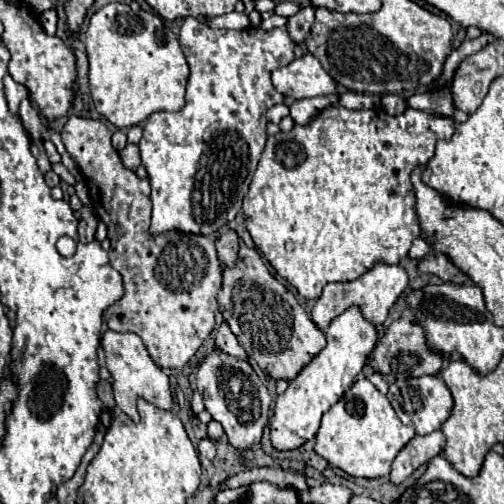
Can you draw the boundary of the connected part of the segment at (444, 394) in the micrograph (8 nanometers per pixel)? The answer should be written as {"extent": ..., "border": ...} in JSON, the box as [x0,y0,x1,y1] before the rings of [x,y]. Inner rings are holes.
{"extent":[388,376,454,434],"border":[[[420,376],[420,378],[410,378],[406,382],[394,382],[390,386],[388,400],[396,410],[398,418],[410,424],[416,430],[416,434],[430,434],[438,430],[442,422],[450,416],[452,404],[454,404],[452,394],[440,376]]]}

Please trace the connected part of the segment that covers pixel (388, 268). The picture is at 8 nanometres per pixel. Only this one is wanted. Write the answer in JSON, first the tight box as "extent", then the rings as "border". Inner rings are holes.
{"extent":[312,264,410,332],"border":[[[376,264],[372,270],[368,270],[366,274],[362,274],[360,278],[352,280],[352,282],[336,282],[336,284],[326,284],[322,296],[316,300],[316,306],[312,308],[312,320],[314,324],[326,332],[330,322],[340,316],[346,308],[350,308],[352,304],[360,306],[364,318],[368,318],[372,324],[382,324],[388,316],[388,310],[394,306],[394,302],[408,290],[410,278],[408,272],[398,266],[398,264]]]}

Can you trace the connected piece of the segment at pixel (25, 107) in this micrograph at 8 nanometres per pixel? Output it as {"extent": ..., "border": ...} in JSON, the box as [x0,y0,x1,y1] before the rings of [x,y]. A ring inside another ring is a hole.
{"extent":[20,98,79,170],"border":[[[24,98],[20,102],[20,118],[22,118],[22,124],[26,128],[26,132],[32,136],[32,138],[42,138],[42,140],[50,140],[54,142],[59,154],[61,155],[61,162],[68,170],[79,170],[74,160],[66,151],[60,134],[54,132],[52,128],[48,128],[44,124],[44,120],[40,118],[40,114],[34,110],[34,106],[30,104],[28,98]]]}

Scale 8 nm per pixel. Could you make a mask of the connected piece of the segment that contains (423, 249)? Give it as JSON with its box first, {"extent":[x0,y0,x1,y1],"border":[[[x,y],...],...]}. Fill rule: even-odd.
{"extent":[408,236,430,260],"border":[[[418,236],[414,242],[412,242],[412,248],[408,252],[410,258],[416,258],[416,260],[422,260],[426,254],[430,254],[430,246],[424,242],[422,236]]]}

